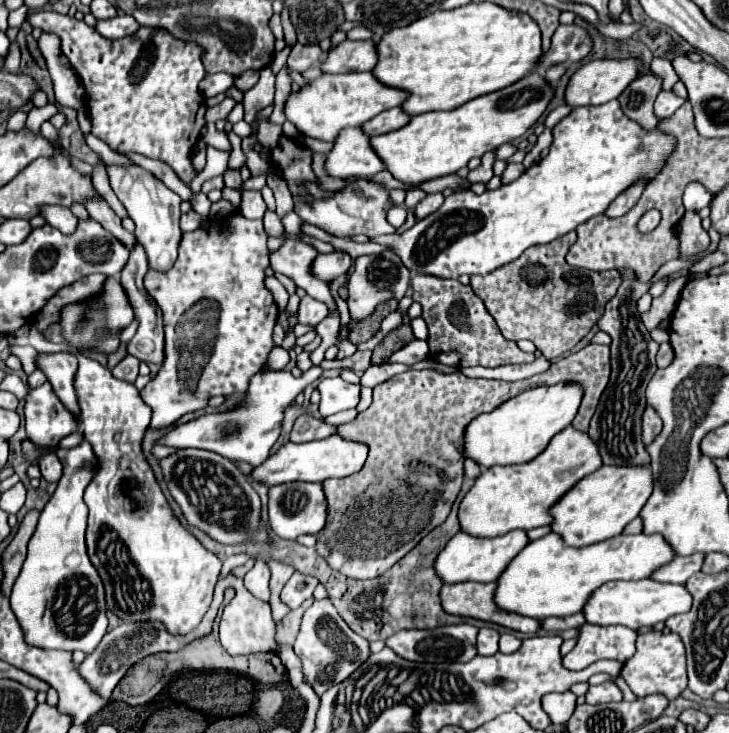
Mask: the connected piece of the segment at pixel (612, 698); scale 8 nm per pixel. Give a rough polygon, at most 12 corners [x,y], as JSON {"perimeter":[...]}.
{"perimeter":[[614,682],[590,686],[588,704],[620,702],[622,690]]}

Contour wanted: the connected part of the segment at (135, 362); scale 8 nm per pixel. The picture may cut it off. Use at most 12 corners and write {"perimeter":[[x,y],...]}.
{"perimeter":[[126,356],[112,374],[134,382],[140,360]]}

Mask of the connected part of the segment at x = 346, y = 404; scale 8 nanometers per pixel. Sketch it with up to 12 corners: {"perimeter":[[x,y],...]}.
{"perimeter":[[324,378],[320,414],[324,418],[356,408],[360,386]]}

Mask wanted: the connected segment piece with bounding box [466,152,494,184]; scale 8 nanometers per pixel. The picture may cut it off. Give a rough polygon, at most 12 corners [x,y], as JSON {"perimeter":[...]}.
{"perimeter":[[494,152],[484,154],[482,164],[470,170],[466,180],[470,184],[488,182],[494,164]]}

